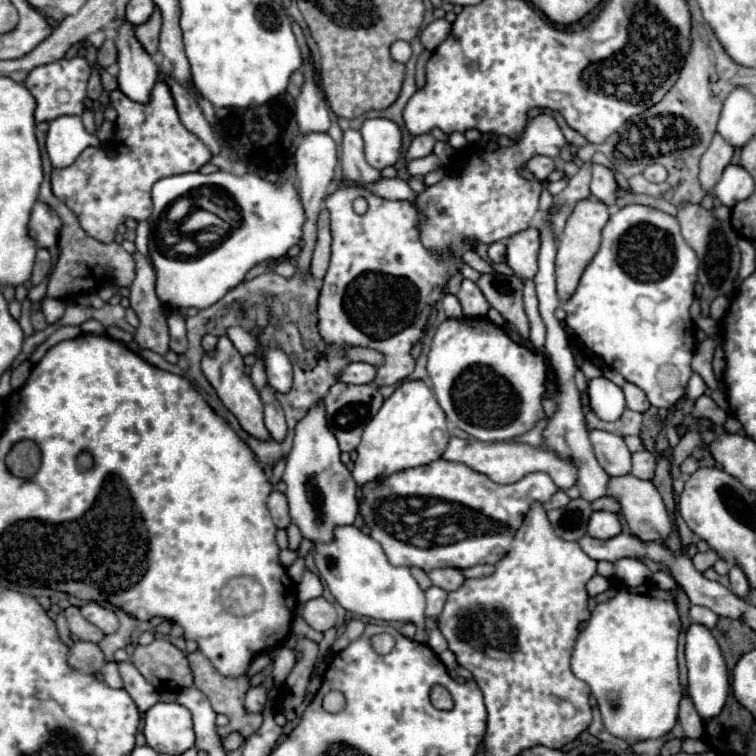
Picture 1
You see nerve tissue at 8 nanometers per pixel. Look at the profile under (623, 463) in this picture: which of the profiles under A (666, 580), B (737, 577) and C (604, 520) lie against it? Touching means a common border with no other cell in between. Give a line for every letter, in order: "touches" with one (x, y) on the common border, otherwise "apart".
A: apart
B: apart
C: apart

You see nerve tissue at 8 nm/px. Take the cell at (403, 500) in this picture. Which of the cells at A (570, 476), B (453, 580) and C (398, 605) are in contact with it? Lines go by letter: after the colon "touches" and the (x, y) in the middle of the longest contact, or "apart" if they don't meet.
A: touches (499, 482)
B: touches (445, 567)
C: touches (384, 552)

